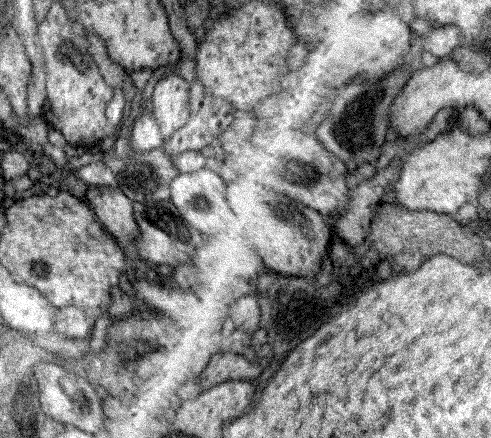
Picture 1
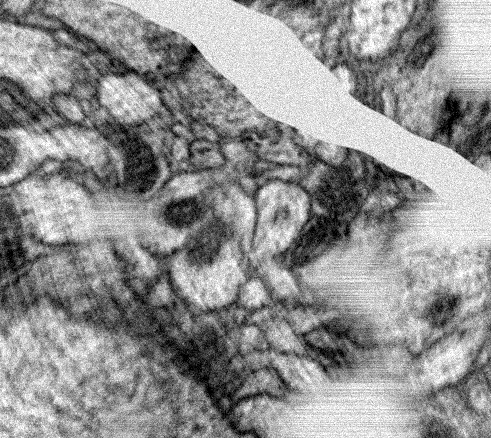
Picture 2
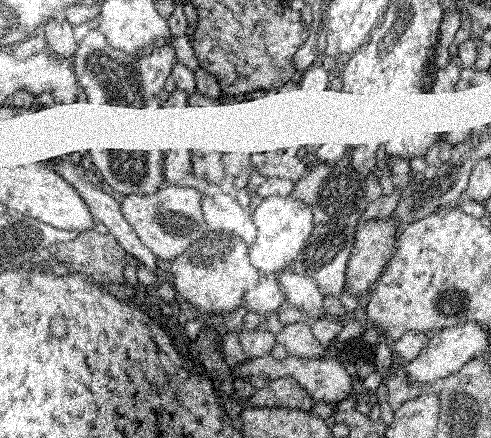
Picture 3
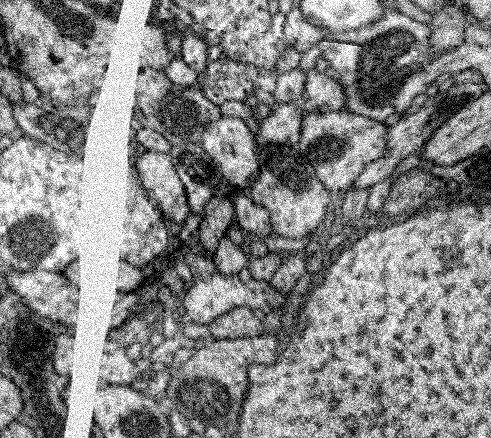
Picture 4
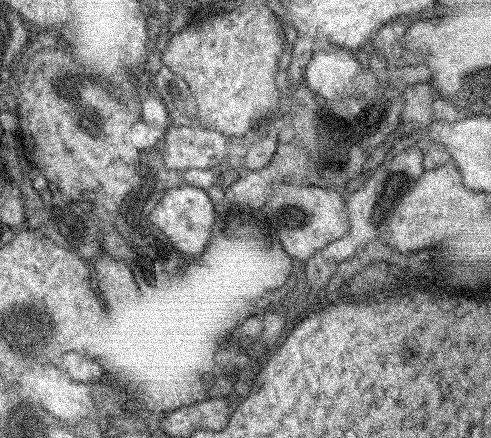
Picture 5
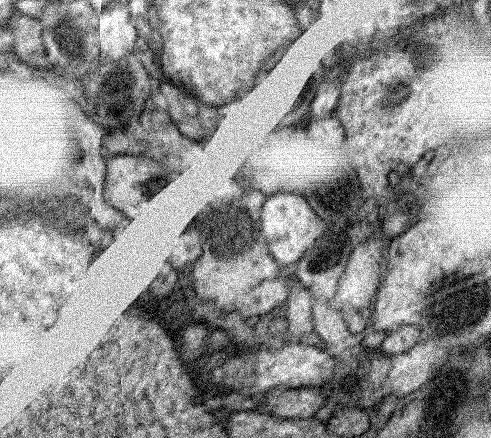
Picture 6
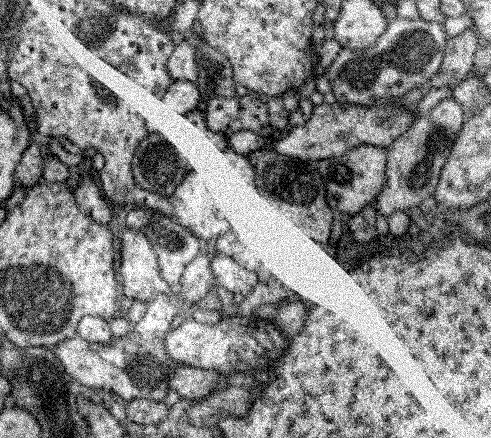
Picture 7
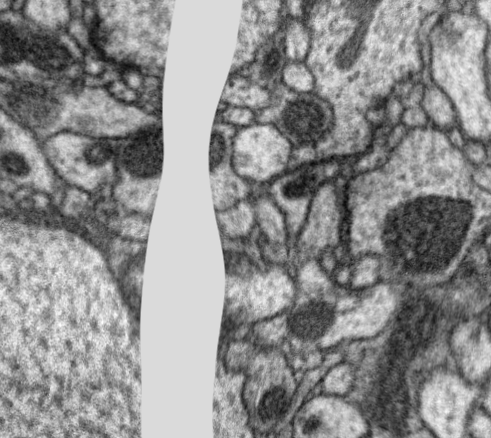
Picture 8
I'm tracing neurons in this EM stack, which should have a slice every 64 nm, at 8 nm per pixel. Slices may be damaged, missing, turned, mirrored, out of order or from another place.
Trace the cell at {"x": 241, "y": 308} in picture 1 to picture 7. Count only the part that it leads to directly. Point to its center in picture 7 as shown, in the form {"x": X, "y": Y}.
{"x": 279, "y": 290}

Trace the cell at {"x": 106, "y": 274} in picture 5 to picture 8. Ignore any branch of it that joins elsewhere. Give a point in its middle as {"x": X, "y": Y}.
{"x": 320, "y": 235}

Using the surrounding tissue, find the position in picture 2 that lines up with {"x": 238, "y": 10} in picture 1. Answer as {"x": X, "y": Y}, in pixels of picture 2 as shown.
{"x": 282, "y": 0}

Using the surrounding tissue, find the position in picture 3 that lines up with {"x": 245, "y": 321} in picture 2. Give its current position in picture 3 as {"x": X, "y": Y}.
{"x": 256, "y": 327}

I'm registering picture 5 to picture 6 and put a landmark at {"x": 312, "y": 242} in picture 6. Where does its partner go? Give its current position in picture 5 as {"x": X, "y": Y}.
{"x": 163, "y": 232}

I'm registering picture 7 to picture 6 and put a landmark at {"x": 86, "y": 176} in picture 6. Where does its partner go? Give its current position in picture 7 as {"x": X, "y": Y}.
{"x": 402, "y": 200}

